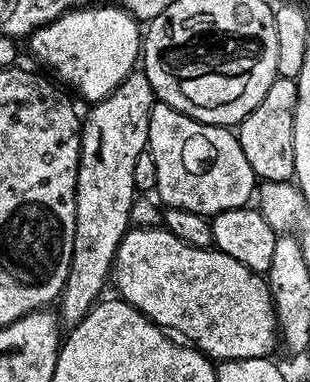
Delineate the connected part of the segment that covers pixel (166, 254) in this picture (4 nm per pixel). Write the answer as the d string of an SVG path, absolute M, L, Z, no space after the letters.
M133 226L126 232L125 237L121 240L121 245L117 247L117 258L113 262L112 279L117 280L116 295L122 300L126 300L135 310L139 310L149 320L154 320L161 328L184 338L197 351L205 353L210 360L220 362L223 360L250 360L251 358L269 358L274 354L273 347L278 347L279 333L277 331L277 315L273 305L273 295L269 293L268 279L262 273L253 272L243 262L235 262L231 254L223 254L216 248L196 248L171 234L168 228L164 226Z

